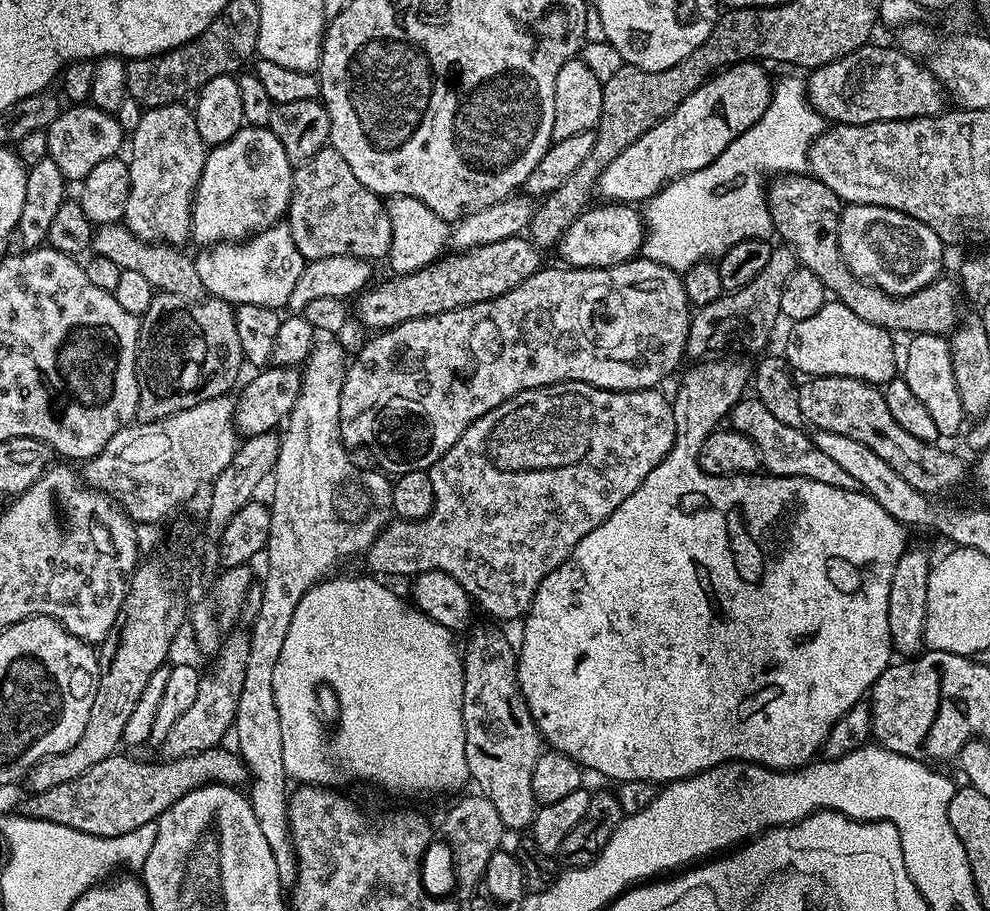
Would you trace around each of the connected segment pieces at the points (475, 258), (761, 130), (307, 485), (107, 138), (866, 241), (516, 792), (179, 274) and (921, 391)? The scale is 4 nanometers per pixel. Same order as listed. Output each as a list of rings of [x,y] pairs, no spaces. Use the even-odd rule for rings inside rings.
[[[523,235],[502,238],[502,242],[490,242],[486,246],[460,250],[452,255],[456,256],[448,261],[428,264],[417,272],[396,276],[385,284],[377,283],[359,293],[356,308],[354,304],[355,319],[357,316],[366,327],[376,328],[372,330],[383,330],[407,320],[465,308],[514,290],[542,267],[541,249]]]
[[[784,76],[780,81],[777,79],[767,110],[762,118],[758,118],[758,122],[754,122],[754,126],[750,126],[750,130],[730,142],[730,146],[726,146],[726,150],[722,150],[722,154],[714,158],[710,166],[671,180],[662,191],[653,194],[643,205],[642,219],[646,229],[642,245],[643,259],[653,260],[682,274],[699,260],[719,258],[723,252],[730,250],[730,246],[743,240],[768,240],[774,229],[768,209],[764,176],[807,173],[808,151],[825,127],[824,117],[818,115],[808,102],[805,81],[796,76]]]
[[[336,338],[317,339],[308,360],[302,366],[300,393],[289,414],[286,427],[280,436],[280,449],[275,469],[270,477],[272,500],[270,499],[270,538],[266,549],[268,569],[264,572],[264,589],[260,592],[260,605],[256,608],[256,617],[252,628],[247,629],[250,642],[250,658],[246,658],[246,682],[242,682],[242,694],[238,698],[238,710],[234,725],[236,736],[235,751],[240,753],[244,765],[248,767],[251,782],[248,797],[251,810],[257,819],[261,833],[265,835],[274,855],[281,885],[290,886],[297,876],[297,856],[292,844],[288,818],[288,771],[282,758],[282,718],[278,718],[276,699],[274,698],[274,666],[278,666],[278,654],[286,643],[286,634],[290,634],[290,622],[294,622],[294,610],[298,602],[312,587],[321,580],[331,577],[332,572],[343,560],[351,556],[367,553],[369,546],[378,538],[378,534],[393,519],[391,498],[388,494],[380,496],[376,484],[368,484],[364,476],[352,465],[349,449],[340,438],[340,395],[344,385],[346,359],[344,348]]]
[[[76,102],[65,107],[50,122],[47,128],[48,134],[48,156],[58,165],[58,170],[62,170],[65,181],[83,182],[98,166],[98,162],[106,162],[106,158],[119,156],[120,148],[126,143],[126,132],[116,121],[117,117],[113,113],[95,108],[90,102]]]
[[[850,204],[841,211],[838,242],[848,269],[860,280],[876,285],[891,296],[909,296],[922,290],[927,284],[933,284],[941,275],[940,263],[943,262],[946,252],[946,245],[940,241],[938,234],[934,234],[934,230],[930,230],[930,226],[893,208],[869,204]]]
[[[477,623],[467,633],[468,652],[466,648],[462,656],[462,726],[466,730],[466,766],[471,783],[480,787],[477,788],[479,795],[494,802],[494,810],[498,810],[498,818],[502,818],[505,829],[528,830],[538,807],[530,778],[534,778],[534,762],[538,762],[540,757],[542,741],[520,693],[516,677],[517,649],[500,629],[503,627],[487,623]]]
[[[119,223],[97,227],[90,248],[95,255],[110,258],[114,266],[134,270],[145,276],[157,293],[174,294],[187,304],[205,299],[206,293],[202,278],[198,278],[195,259],[191,255],[187,256],[179,247],[171,244],[149,244],[147,240],[138,238],[129,228],[125,228],[123,223]]]
[[[915,334],[909,340],[912,341],[909,342],[908,349],[905,352],[903,349],[902,352],[902,378],[906,386],[910,386],[922,406],[926,406],[934,426],[938,426],[941,438],[958,434],[960,436],[966,424],[966,417],[962,410],[962,398],[958,396],[958,382],[954,382],[951,343],[945,337],[934,334]]]

